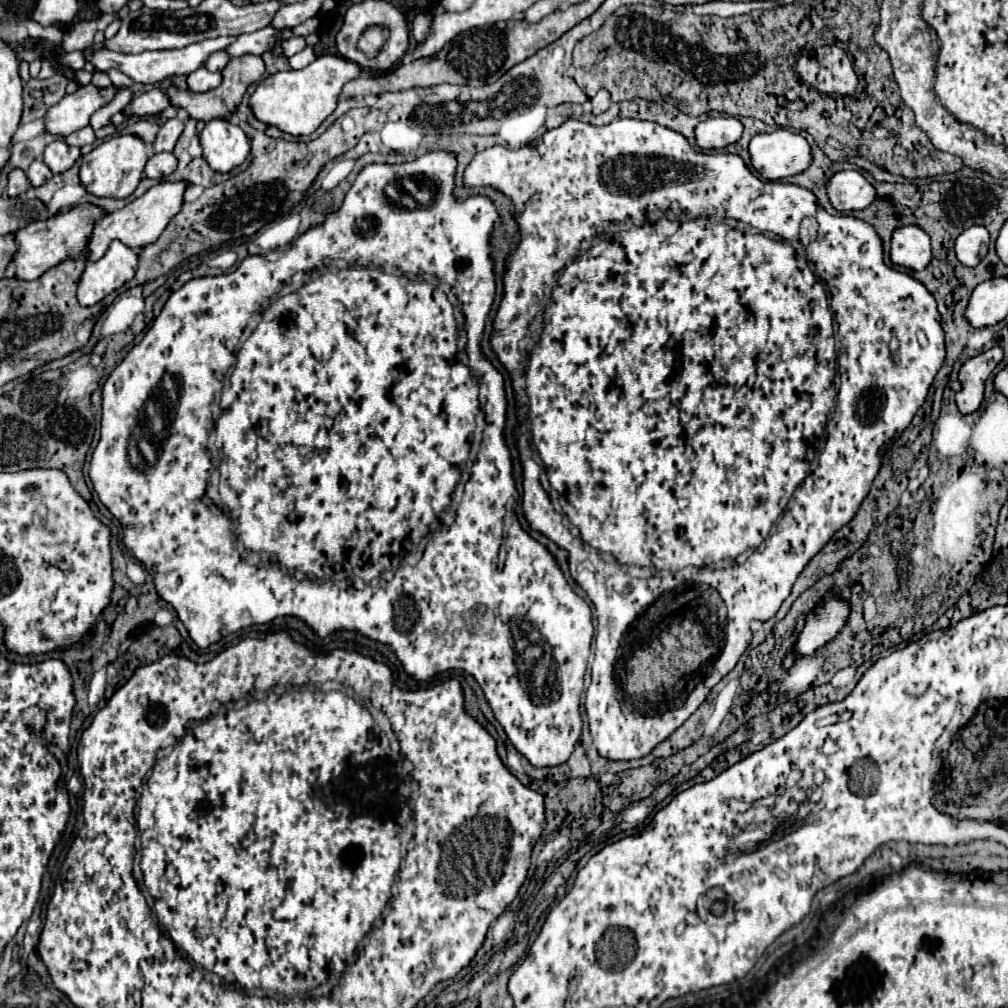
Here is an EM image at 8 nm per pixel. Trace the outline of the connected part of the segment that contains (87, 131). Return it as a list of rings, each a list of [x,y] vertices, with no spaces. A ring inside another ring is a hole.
[[[85,126],[85,128],[79,128],[75,132],[71,132],[69,136],[65,136],[65,142],[69,146],[85,146],[85,144],[93,144],[95,142],[95,134],[91,130],[91,126]]]

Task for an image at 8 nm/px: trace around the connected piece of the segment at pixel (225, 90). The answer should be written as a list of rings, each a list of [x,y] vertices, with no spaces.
[[[247,54],[247,56],[241,56],[241,58],[229,60],[229,64],[221,72],[223,82],[215,90],[209,90],[209,92],[203,92],[203,94],[193,94],[191,90],[181,90],[181,88],[169,86],[169,88],[165,88],[165,94],[167,94],[171,106],[175,106],[179,110],[185,110],[195,120],[205,120],[207,122],[207,120],[213,120],[213,118],[225,118],[231,112],[235,112],[235,106],[241,102],[247,86],[251,86],[255,80],[259,80],[263,76],[263,72],[265,72],[265,64],[263,64],[261,56]]]

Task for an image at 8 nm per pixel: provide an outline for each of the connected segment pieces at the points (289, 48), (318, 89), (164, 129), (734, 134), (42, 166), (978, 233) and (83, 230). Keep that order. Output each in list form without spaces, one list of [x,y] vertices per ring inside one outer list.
[[[293,36],[287,42],[283,42],[283,52],[285,52],[287,58],[297,54],[297,52],[301,52],[303,48],[305,48],[305,38],[303,36]]]
[[[327,54],[311,62],[307,68],[279,72],[275,78],[277,86],[273,86],[273,76],[267,76],[249,96],[249,108],[253,116],[267,126],[275,126],[281,132],[293,136],[307,136],[313,134],[321,126],[321,122],[335,110],[341,88],[357,76],[361,76],[359,66],[347,62],[345,58]]]
[[[171,118],[167,120],[161,128],[159,128],[159,134],[157,134],[157,140],[153,144],[153,150],[159,154],[159,152],[173,152],[173,146],[177,142],[177,138],[181,136],[183,132],[183,122],[179,118]]]
[[[715,116],[707,118],[695,128],[697,146],[703,150],[725,148],[735,144],[743,134],[743,124],[733,116]]]
[[[35,160],[27,170],[27,178],[29,178],[31,186],[43,186],[51,176],[53,174],[51,174],[51,170],[47,168],[47,164],[43,160]]]
[[[973,226],[959,234],[955,242],[955,252],[961,264],[965,266],[977,266],[989,250],[989,232],[983,226]]]
[[[79,204],[73,210],[53,216],[49,220],[39,220],[29,224],[23,230],[15,232],[15,244],[17,250],[11,258],[11,268],[9,272],[13,278],[19,280],[35,280],[43,272],[47,272],[51,266],[59,264],[61,260],[67,258],[67,250],[77,250],[83,256],[87,254],[87,238],[91,234],[91,228],[95,226],[95,220],[101,218],[101,210],[93,204]]]

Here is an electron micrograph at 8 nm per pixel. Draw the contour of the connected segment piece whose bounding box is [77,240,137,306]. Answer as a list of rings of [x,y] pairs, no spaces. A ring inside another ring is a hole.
[[[117,240],[111,242],[111,248],[101,260],[87,264],[77,288],[79,304],[93,306],[101,302],[107,294],[129,282],[135,276],[135,270],[137,252]]]

